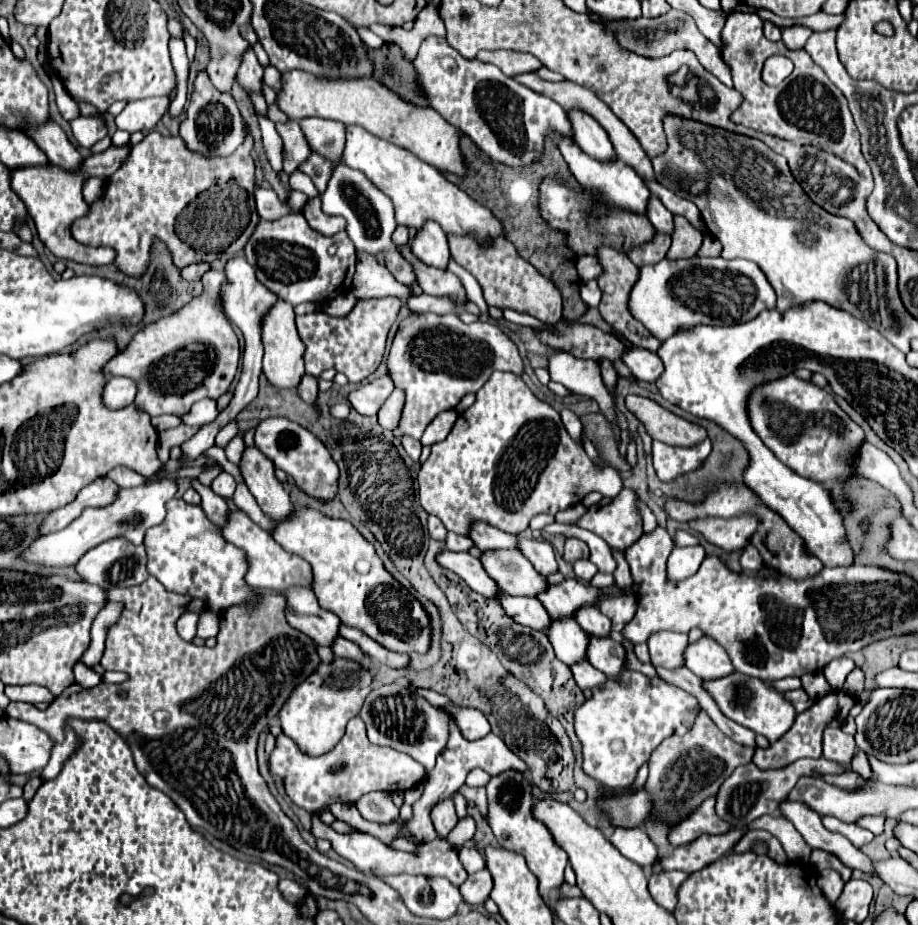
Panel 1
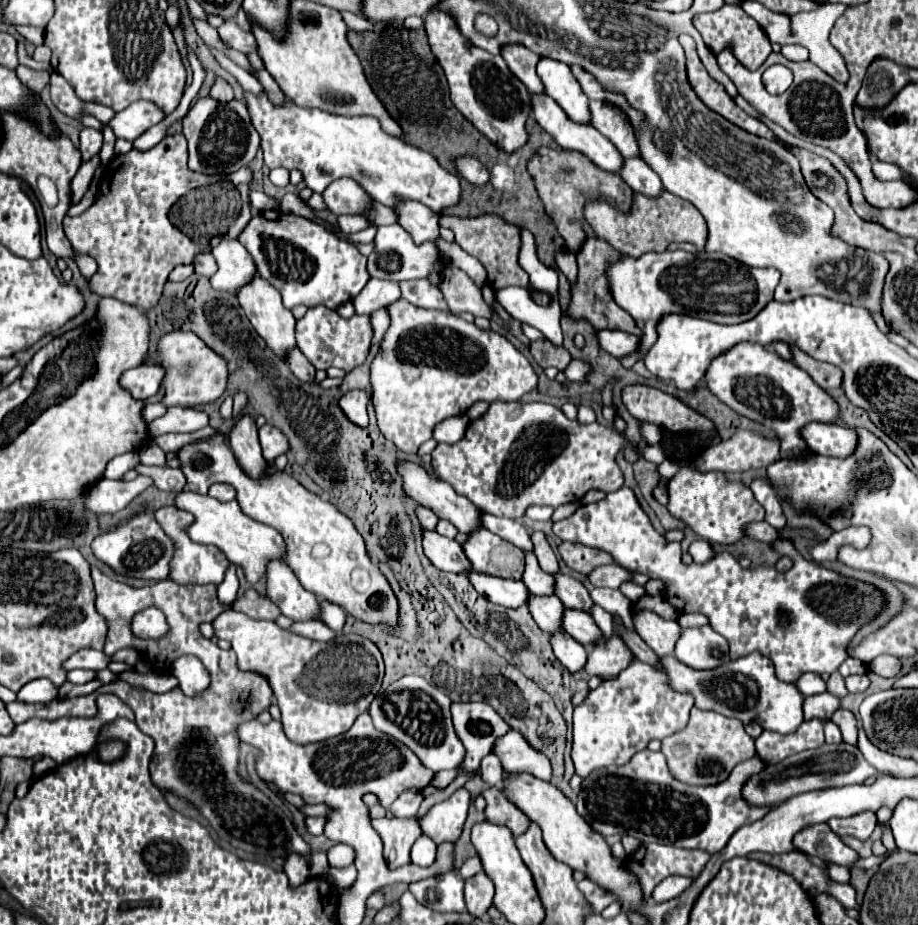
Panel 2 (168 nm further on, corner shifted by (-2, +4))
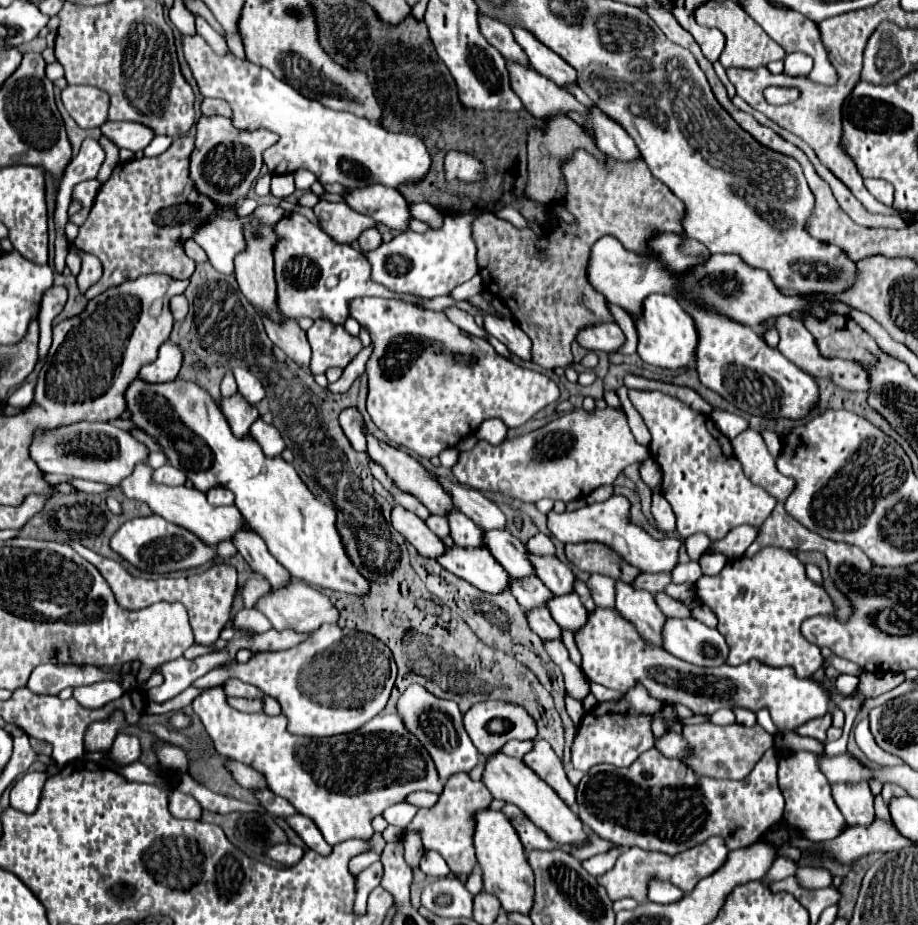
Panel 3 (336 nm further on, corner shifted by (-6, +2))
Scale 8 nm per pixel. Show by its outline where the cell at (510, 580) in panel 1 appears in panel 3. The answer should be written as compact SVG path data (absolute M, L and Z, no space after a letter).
M452 509L448 515L448 525L450 525L450 537L454 539L456 545L460 547L484 547L482 543L482 531L470 517L460 513L458 509Z

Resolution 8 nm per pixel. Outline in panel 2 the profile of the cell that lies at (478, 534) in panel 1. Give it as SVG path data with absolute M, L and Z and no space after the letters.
M400 463L398 471L400 471L402 479L404 479L404 491L406 491L406 495L412 497L414 501L418 501L422 507L432 509L440 519L450 521L460 533L470 535L470 531L476 531L478 527L482 527L482 523L480 523L482 511L472 501L468 501L466 497L458 495L448 483L444 483L444 481L436 479L434 475L430 475L424 467L420 467L416 463Z

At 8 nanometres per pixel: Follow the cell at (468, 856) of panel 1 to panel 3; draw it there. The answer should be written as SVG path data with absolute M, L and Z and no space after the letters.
M476 869L476 871L466 879L466 889L468 889L472 895L482 893L482 875L480 875L480 869Z

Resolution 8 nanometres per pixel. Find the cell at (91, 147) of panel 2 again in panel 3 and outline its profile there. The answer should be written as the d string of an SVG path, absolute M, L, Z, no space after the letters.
M86 139L78 151L78 155L70 161L66 167L66 173L60 181L60 191L58 191L58 205L56 205L56 269L62 273L66 267L66 223L68 223L68 205L70 205L70 195L72 187L80 181L96 179L100 165L104 163L104 151L98 141Z

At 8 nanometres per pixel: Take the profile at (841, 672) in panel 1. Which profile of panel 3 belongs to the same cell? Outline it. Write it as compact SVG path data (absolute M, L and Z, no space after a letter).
M840 675L840 677L836 679L836 689L838 689L842 695L854 693L854 675Z

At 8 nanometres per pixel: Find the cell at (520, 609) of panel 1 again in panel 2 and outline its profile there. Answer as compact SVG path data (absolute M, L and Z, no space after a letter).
M476 571L468 573L468 577L470 577L474 589L496 605L518 609L518 607L526 605L530 599L530 591L526 591L526 585L522 581L490 577L490 575L482 575Z

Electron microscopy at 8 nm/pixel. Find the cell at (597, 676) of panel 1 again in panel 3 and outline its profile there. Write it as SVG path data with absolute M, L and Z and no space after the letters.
M546 607L526 611L526 621L540 639L558 639L560 637L560 625L554 625L554 619L550 617L550 611Z

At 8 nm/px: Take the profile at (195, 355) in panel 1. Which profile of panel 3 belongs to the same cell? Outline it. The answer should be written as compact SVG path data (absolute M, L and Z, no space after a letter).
M192 239L184 241L184 251L186 251L186 255L188 255L190 259L194 259L196 263L204 263L204 261L208 261L206 253L202 251L202 247L200 247L196 241L192 241Z

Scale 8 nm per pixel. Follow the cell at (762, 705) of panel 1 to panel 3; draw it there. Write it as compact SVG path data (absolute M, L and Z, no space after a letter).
M596 607L588 613L586 625L574 631L574 641L582 655L580 669L588 681L624 693L640 683L646 691L650 691L650 697L666 703L682 703L694 715L710 715L724 707L746 707L750 711L768 709L780 731L792 731L814 717L824 717L832 705L832 695L822 683L810 677L800 679L794 669L788 667L776 669L760 665L758 661L748 661L738 667L690 665L662 647L650 645L644 637L640 637L636 627L630 621L624 621L624 617L614 609Z

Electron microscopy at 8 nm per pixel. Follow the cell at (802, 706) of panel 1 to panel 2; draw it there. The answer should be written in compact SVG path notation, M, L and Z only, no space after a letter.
M830 693L810 695L810 697L806 697L806 703L804 703L804 717L806 719L818 717L822 721L828 721L838 707L840 707L840 699L836 699Z

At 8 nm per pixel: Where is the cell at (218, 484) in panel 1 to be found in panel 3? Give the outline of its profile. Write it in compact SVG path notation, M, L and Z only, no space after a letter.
M214 487L206 493L210 505L234 505L234 493L224 487Z

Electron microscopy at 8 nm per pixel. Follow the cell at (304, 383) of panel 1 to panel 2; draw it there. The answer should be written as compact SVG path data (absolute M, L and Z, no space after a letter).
M292 349L288 353L288 365L290 365L290 371L302 383L316 383L316 369L314 369L314 365L298 349Z

